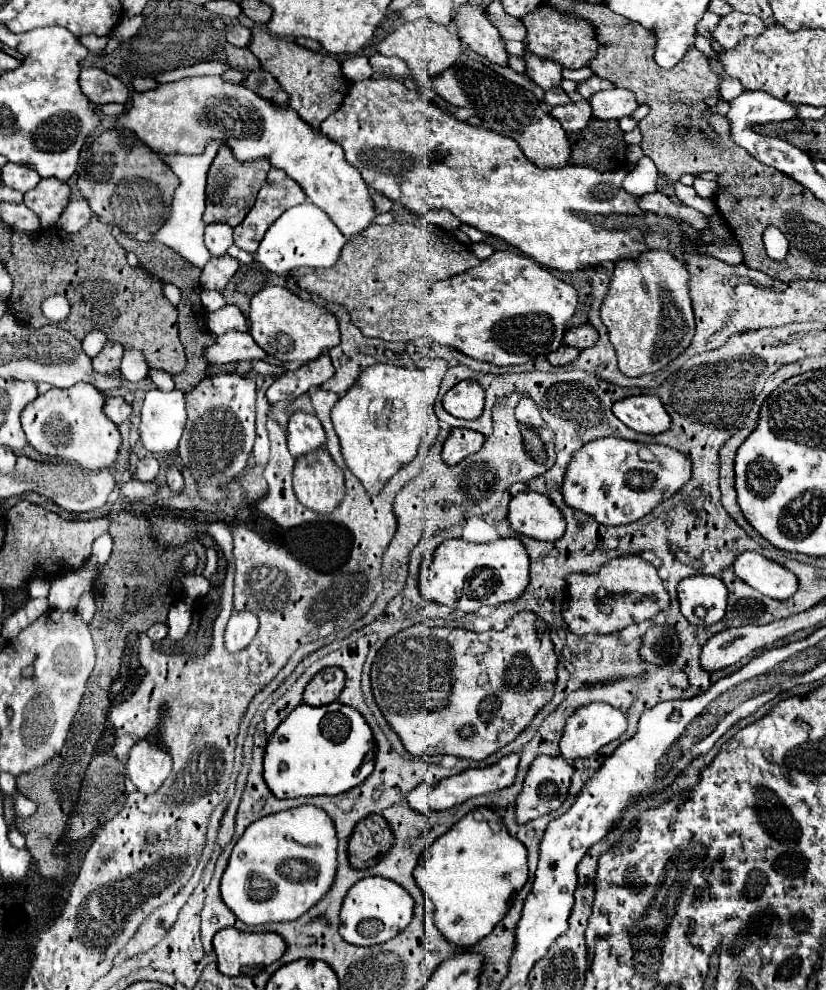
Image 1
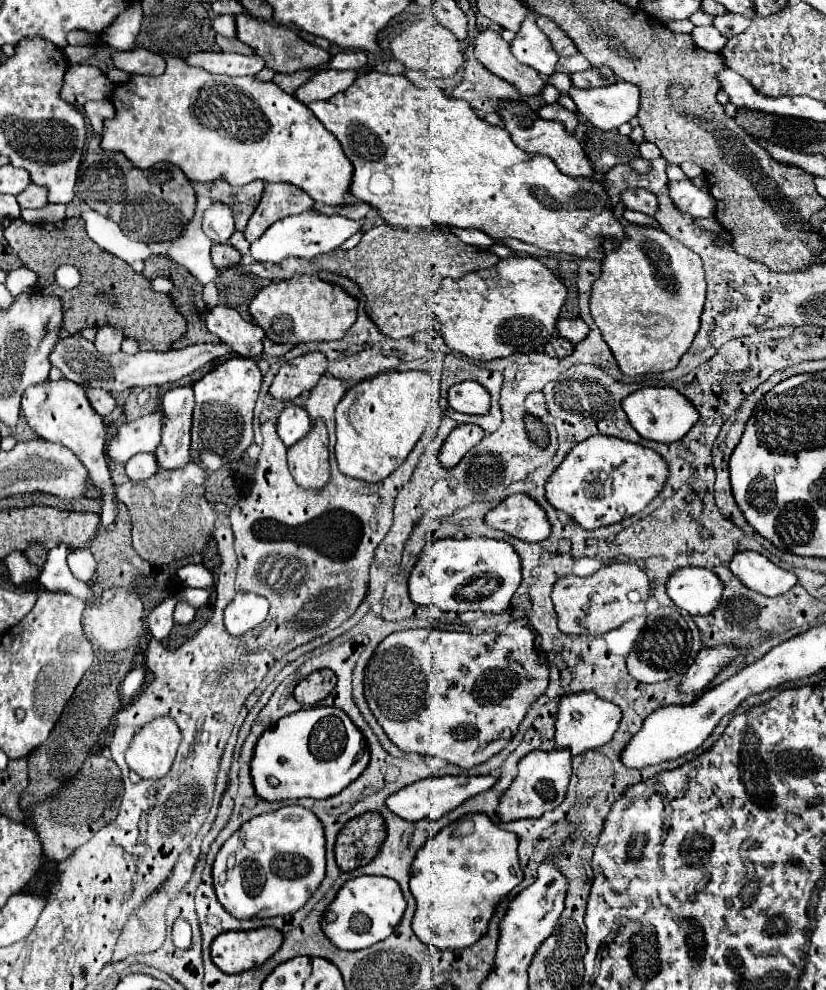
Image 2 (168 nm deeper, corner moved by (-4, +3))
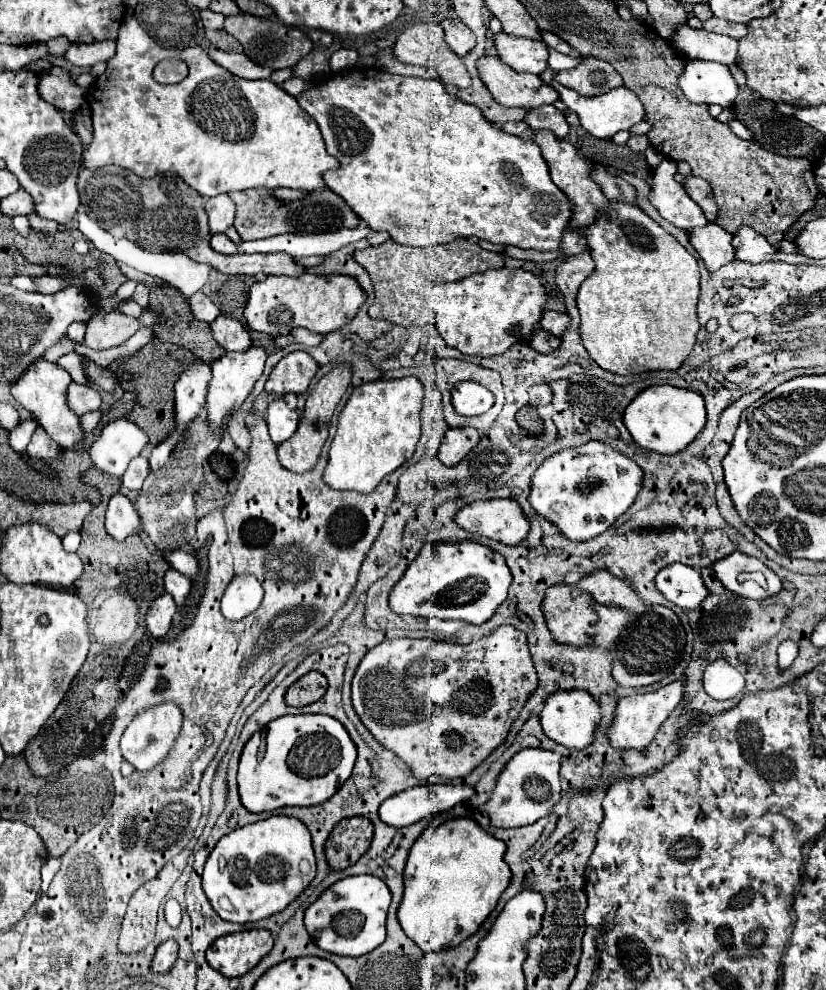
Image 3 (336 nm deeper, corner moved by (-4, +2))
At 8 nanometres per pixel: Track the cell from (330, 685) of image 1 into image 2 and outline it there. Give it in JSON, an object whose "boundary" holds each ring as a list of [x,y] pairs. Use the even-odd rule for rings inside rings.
{"boundary":[[[329,670],[311,672],[307,678],[303,678],[295,686],[293,696],[303,706],[315,706],[317,702],[321,702],[335,688],[335,682],[337,682],[337,678]]]}

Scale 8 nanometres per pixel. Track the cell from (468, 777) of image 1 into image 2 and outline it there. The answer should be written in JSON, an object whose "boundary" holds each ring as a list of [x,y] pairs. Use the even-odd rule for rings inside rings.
{"boundary":[[[441,776],[441,778],[425,778],[419,780],[415,784],[409,784],[405,788],[401,788],[399,792],[391,794],[387,798],[387,808],[409,822],[417,822],[423,818],[429,820],[439,820],[441,816],[445,816],[447,812],[451,812],[453,808],[457,808],[461,802],[465,802],[467,798],[491,788],[497,780],[491,776]]]}

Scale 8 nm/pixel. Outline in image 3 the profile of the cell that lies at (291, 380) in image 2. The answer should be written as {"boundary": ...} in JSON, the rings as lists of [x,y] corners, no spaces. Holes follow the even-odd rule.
{"boundary":[[[293,351],[275,365],[275,369],[271,371],[265,383],[265,391],[275,393],[275,395],[305,393],[317,369],[319,365],[313,357],[309,357],[309,353]]]}

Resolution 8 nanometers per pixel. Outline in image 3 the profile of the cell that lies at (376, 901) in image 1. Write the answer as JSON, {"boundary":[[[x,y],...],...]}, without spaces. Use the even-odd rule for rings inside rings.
{"boundary":[[[355,875],[333,883],[309,909],[305,911],[305,927],[317,947],[335,955],[361,957],[385,941],[387,909],[391,905],[391,891],[375,875]]]}

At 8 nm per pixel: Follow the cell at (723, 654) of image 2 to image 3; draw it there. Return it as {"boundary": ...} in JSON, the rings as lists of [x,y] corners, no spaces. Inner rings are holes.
{"boundary":[[[679,679],[679,681],[673,681],[671,685],[661,687],[661,689],[653,691],[653,693],[631,695],[631,697],[619,699],[613,725],[611,725],[611,729],[607,731],[607,737],[611,739],[611,745],[617,747],[617,749],[645,749],[645,747],[653,741],[653,737],[655,737],[659,725],[661,725],[661,723],[669,717],[669,713],[683,701],[685,685],[687,685],[687,681],[685,681],[685,679]]]}

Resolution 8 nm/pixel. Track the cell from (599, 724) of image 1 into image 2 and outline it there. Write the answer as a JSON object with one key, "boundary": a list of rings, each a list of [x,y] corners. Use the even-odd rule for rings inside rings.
{"boundary":[[[593,692],[565,694],[557,704],[555,744],[557,748],[567,748],[573,756],[583,754],[587,750],[595,750],[613,738],[615,730],[619,728],[619,720],[621,720],[621,708],[609,700],[599,698]]]}

